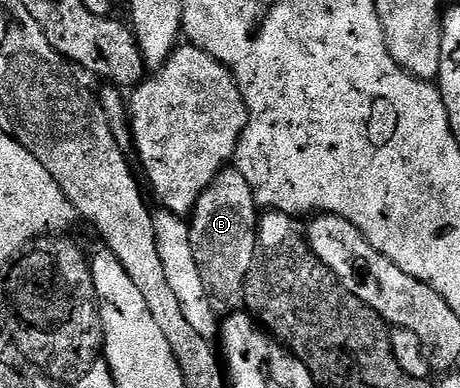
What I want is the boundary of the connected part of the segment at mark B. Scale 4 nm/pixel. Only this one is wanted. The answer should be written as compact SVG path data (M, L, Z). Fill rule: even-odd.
M228 166L214 179L212 186L208 186L189 221L200 278L204 278L204 286L210 291L211 297L219 305L227 304L227 309L243 307L246 279L254 269L258 255L259 219L260 209L254 201L252 186L248 186L244 174L240 174L237 167Z

